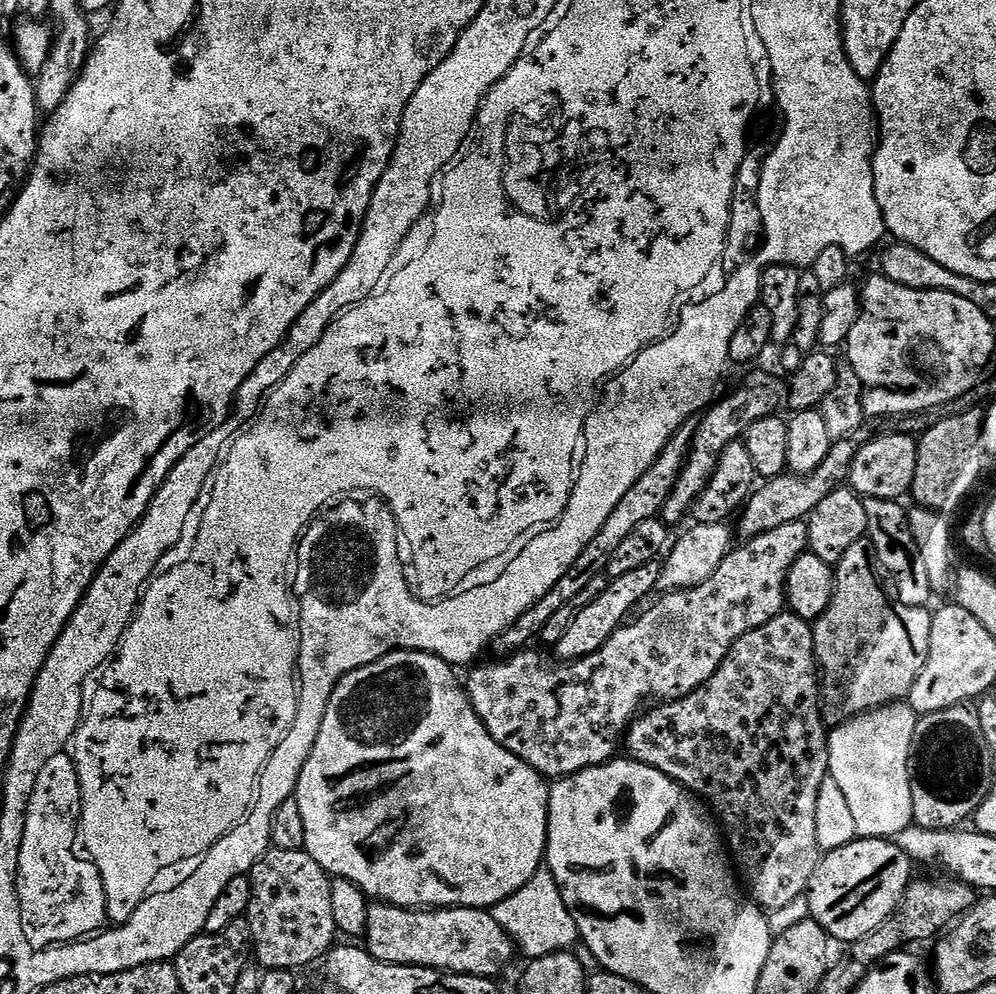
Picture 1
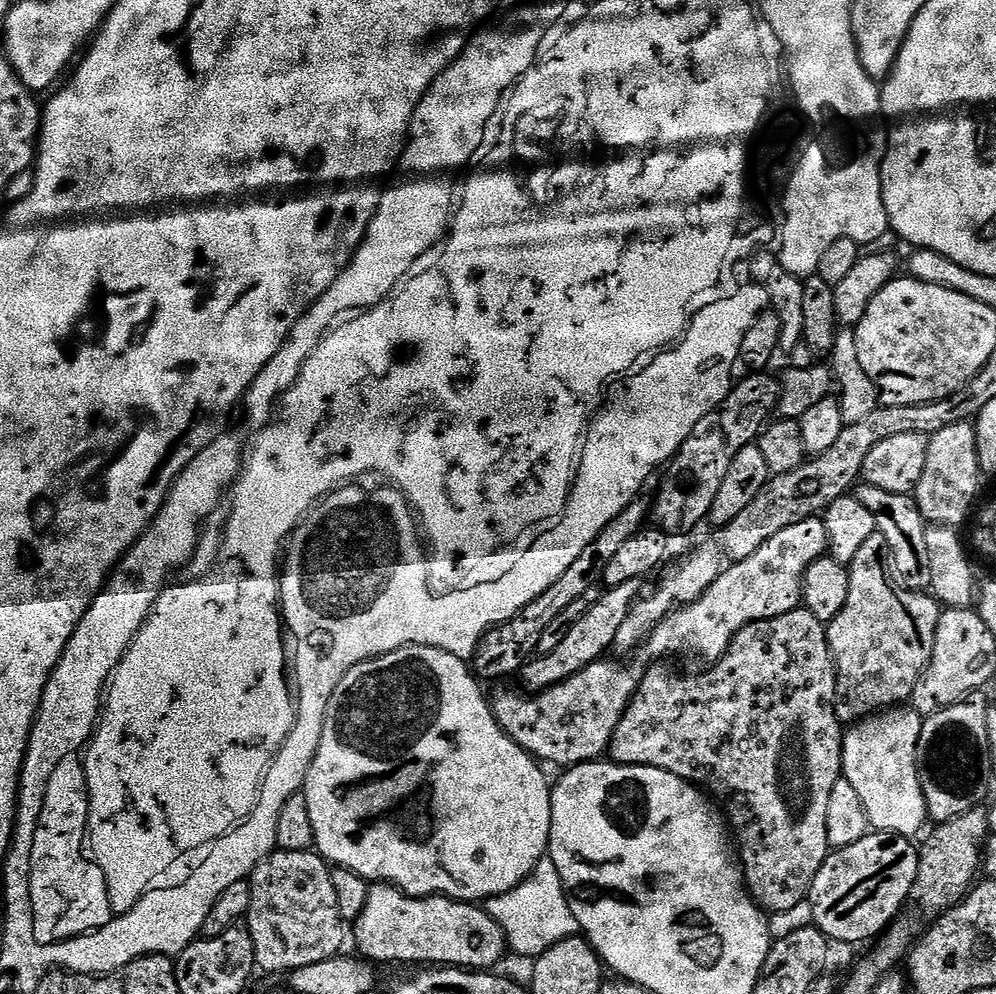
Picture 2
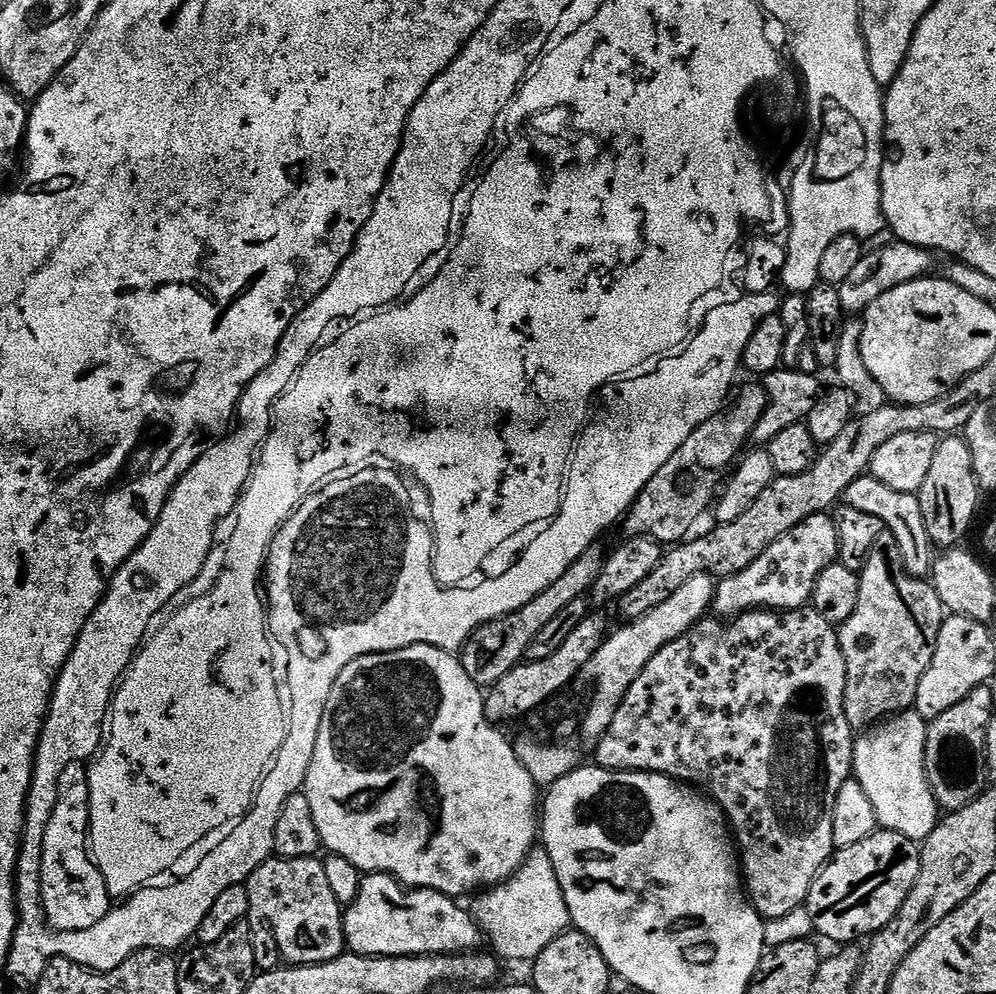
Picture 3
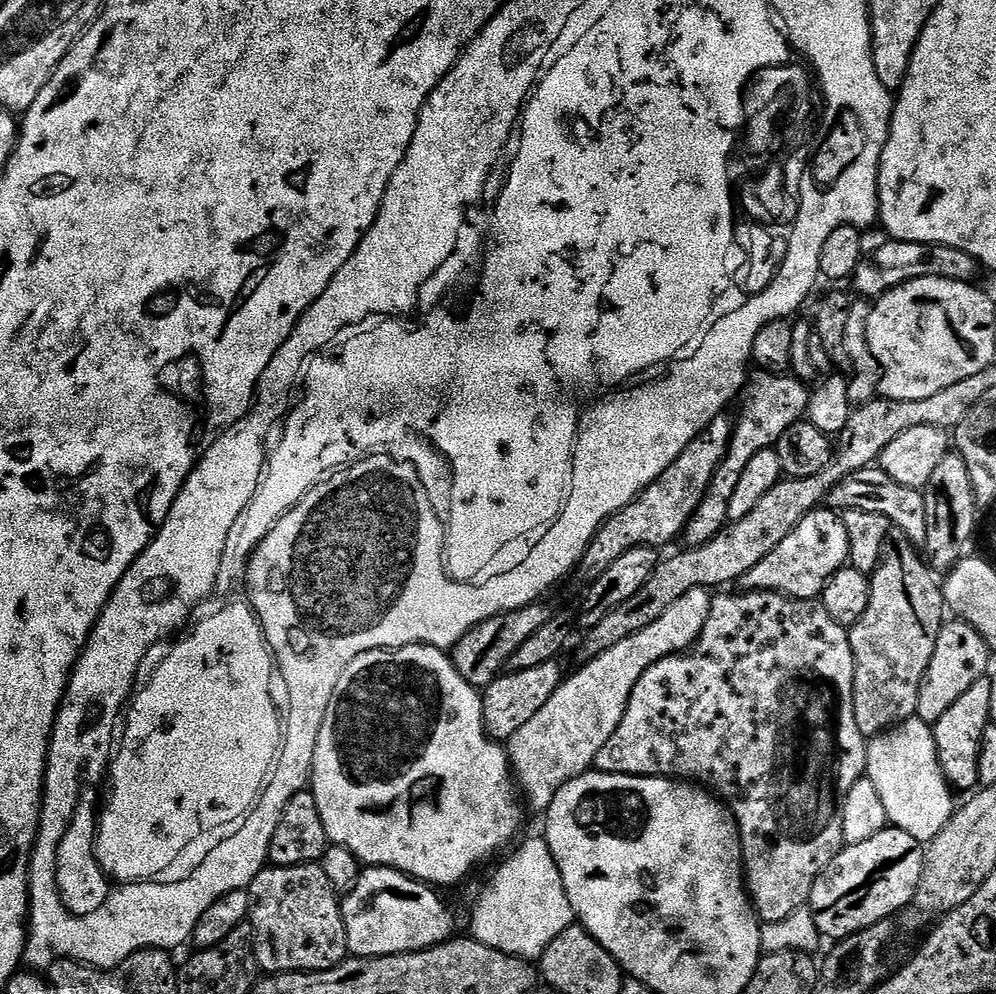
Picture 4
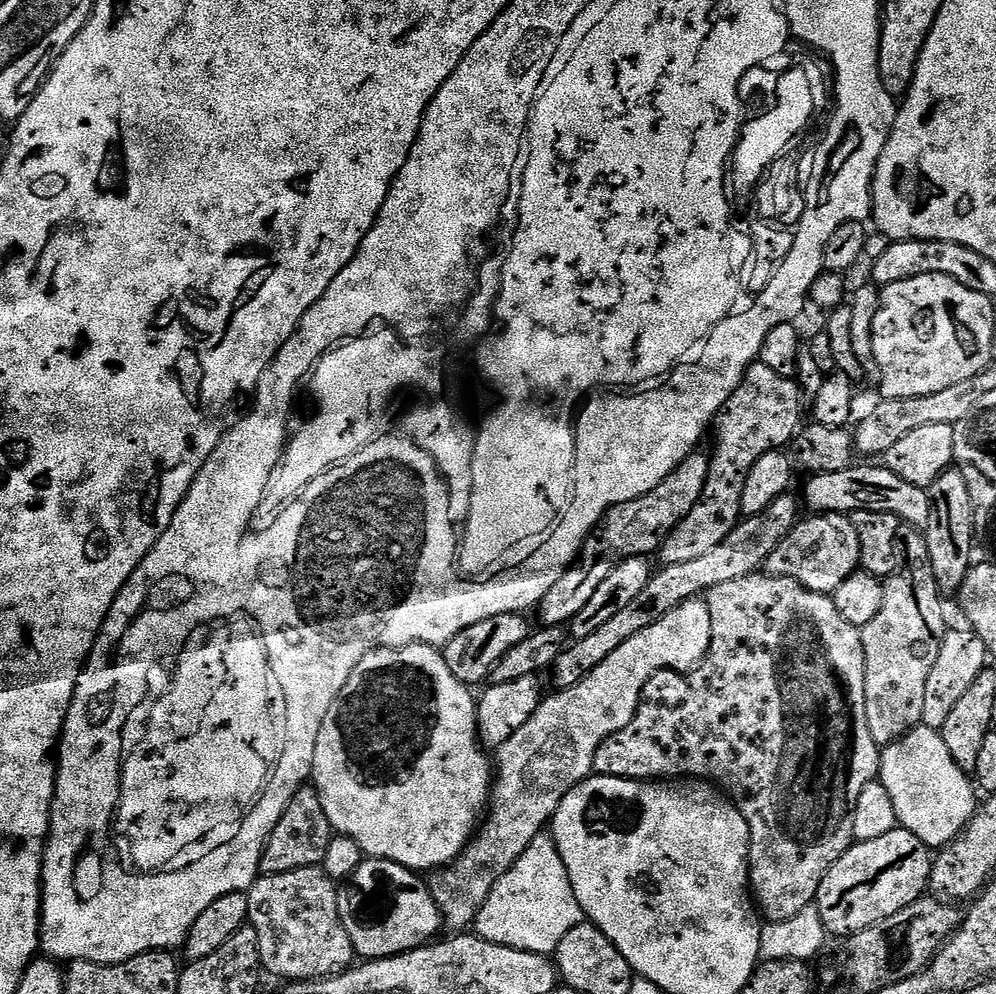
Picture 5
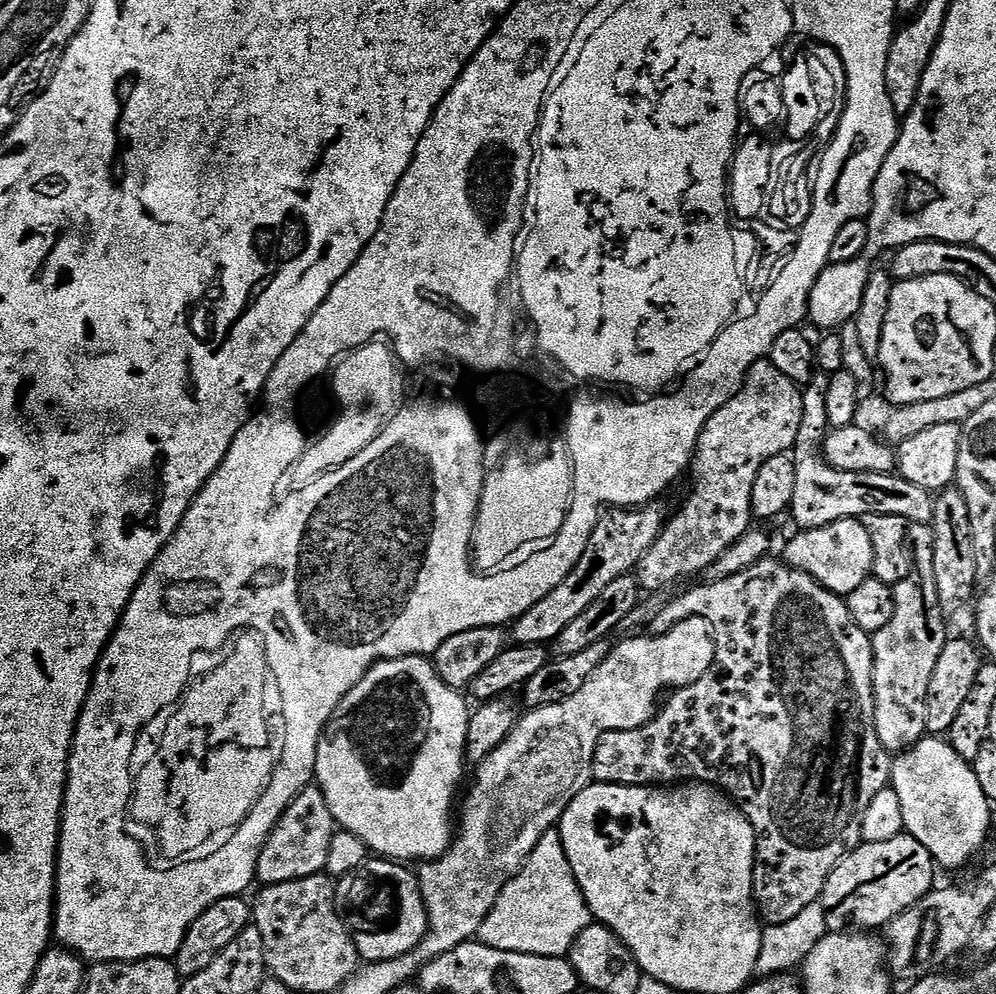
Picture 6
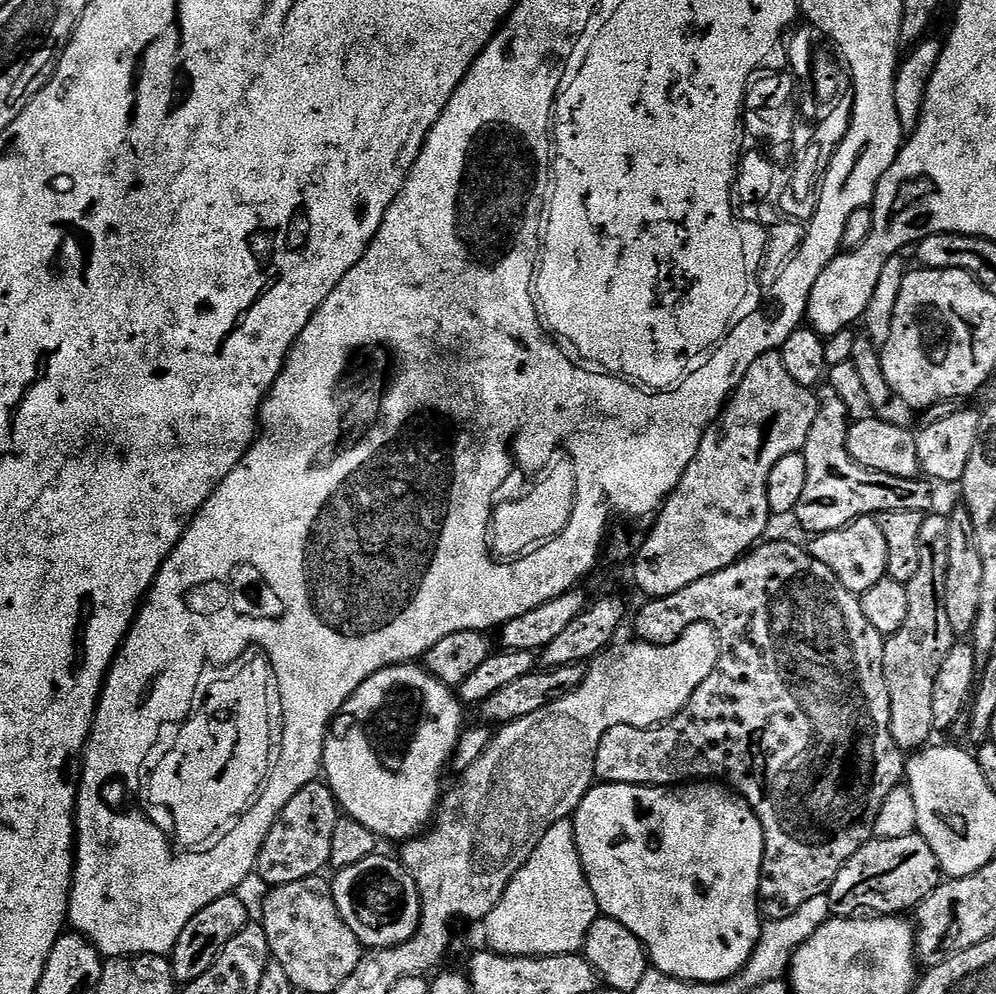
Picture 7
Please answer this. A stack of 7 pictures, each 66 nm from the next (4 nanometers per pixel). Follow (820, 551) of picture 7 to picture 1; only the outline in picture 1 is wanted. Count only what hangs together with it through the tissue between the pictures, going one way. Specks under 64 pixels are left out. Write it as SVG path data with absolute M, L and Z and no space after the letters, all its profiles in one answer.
M803 520L786 522L786 526L778 526L778 530L758 534L758 538L741 543L739 546L733 547L729 551L728 556L722 562L722 566L718 566L718 570L714 574L710 574L710 578L706 578L706 582L678 592L663 593L657 604L649 603L639 615L625 622L600 650L586 658L567 662L553 662L551 659L549 659L550 661L543 660L538 653L532 652L533 650L523 650L514 653L513 656L497 659L495 661L497 664L484 664L481 668L473 667L471 669L473 672L469 674L468 680L466 676L468 700L474 706L478 718L484 723L488 733L494 738L494 742L506 746L506 750L510 750L510 754L522 758L522 762L526 762L535 772L539 772L545 778L573 776L576 772L593 768L599 764L606 764L613 759L619 753L616 751L621 751L624 733L628 725L636 719L638 713L645 707L644 700L650 699L651 696L657 696L655 698L657 701L667 702L689 696L695 688L701 688L716 673L718 666L726 658L726 654L732 649L734 642L738 642L738 638L742 638L742 634L746 634L758 626L766 626L766 622L770 622L770 618L774 618L785 611L784 591L786 590L786 578L790 574L790 566L794 566L794 562L798 562L802 553L809 551L807 523Z

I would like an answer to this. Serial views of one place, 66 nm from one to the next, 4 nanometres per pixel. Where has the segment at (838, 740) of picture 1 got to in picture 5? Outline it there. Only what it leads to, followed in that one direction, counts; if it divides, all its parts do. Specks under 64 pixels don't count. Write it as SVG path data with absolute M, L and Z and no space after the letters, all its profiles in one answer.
M914 728L901 740L887 745L880 754L878 783L886 786L886 794L890 794L890 802L894 802L899 827L910 830L910 834L933 850L951 844L978 809L978 792L969 773L954 762L935 728Z

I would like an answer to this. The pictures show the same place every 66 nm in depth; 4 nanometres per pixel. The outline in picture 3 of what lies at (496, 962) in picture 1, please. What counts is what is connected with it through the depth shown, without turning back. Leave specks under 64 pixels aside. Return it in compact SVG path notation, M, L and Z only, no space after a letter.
M374 872L365 875L360 881L360 889L358 890L358 898L354 898L354 902L347 905L344 912L344 938L347 947L358 956L446 956L457 952L466 952L477 947L476 943L482 940L480 927L476 925L476 917L471 911L468 912L464 908L459 908L457 901L451 896L443 896L441 892L436 892L433 888L409 888L401 884L400 881L392 876L386 876L382 872Z

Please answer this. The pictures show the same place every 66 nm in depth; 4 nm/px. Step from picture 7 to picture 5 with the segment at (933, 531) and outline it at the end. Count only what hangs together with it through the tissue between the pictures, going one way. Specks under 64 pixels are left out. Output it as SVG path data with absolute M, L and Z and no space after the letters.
M916 568L912 576L904 575L897 574L883 581L882 610L878 612L878 618L874 618L874 622L870 622L860 633L866 658L866 722L870 726L870 738L874 738L874 742L881 746L893 744L907 732L921 727L922 706L926 702L926 681L930 678L930 670L934 670L934 662L938 662L938 650L946 631L945 601L935 583L930 582L929 569Z

